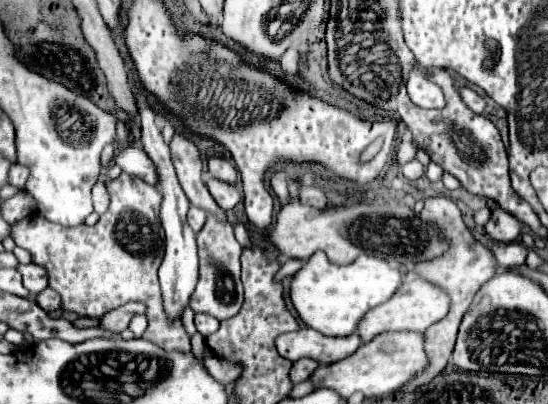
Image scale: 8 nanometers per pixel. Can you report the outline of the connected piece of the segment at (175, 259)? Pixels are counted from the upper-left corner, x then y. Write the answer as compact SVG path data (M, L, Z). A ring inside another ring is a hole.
M132 82L132 88L134 88L136 106L138 106L138 118L140 118L140 128L142 128L142 138L140 138L140 140L142 140L142 146L144 146L144 150L146 150L146 154L150 154L150 158L154 160L154 164L156 164L156 168L158 168L158 176L160 176L158 190L160 190L162 196L164 196L162 210L160 210L160 220L162 220L162 228L164 228L164 232L166 232L166 252L164 252L164 260L162 260L162 266L160 266L158 276L160 276L160 286L162 286L162 300L164 300L166 318L168 318L170 322L174 322L174 320L180 320L180 318L182 318L184 308L188 306L188 300L190 300L190 296L192 296L192 292L194 292L194 288L196 288L196 280L198 280L196 234L192 232L192 228L190 228L188 222L186 222L186 212L188 212L188 208L190 208L190 202L188 202L186 194L182 192L182 188L180 188L180 184L178 184L178 178L176 178L176 172L174 172L174 166L172 166L172 160L170 160L170 148L168 148L168 144L162 140L162 132L160 132L160 128L158 128L156 122L154 122L154 118L156 118L156 116L154 116L154 110L150 108L146 94L144 94L142 90L138 90L138 86L134 86L134 82Z

